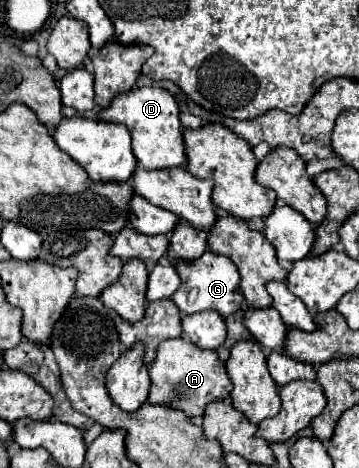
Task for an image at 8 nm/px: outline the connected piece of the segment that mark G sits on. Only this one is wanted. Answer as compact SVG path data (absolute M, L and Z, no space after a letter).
M206 250L200 258L192 260L192 262L172 262L172 266L176 268L182 284L180 288L174 292L172 300L178 306L178 310L182 314L194 314L194 312L202 312L202 310L218 310L224 318L228 318L230 314L234 314L240 304L242 304L242 292L240 292L240 274L234 266L234 262L230 262L228 256L224 254L216 254Z

